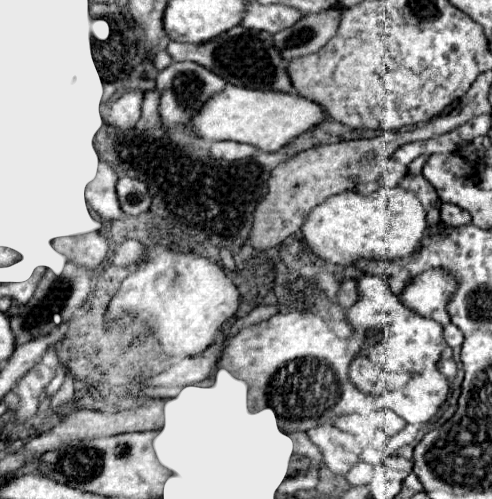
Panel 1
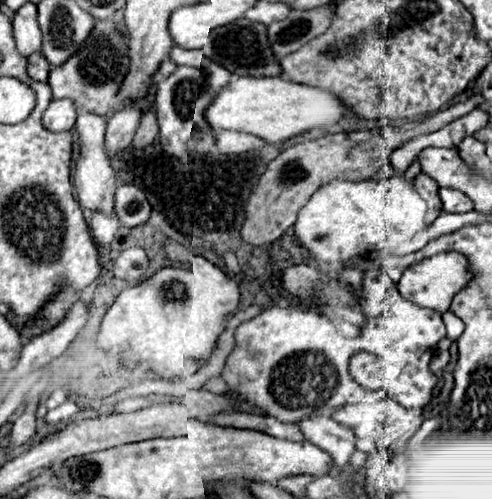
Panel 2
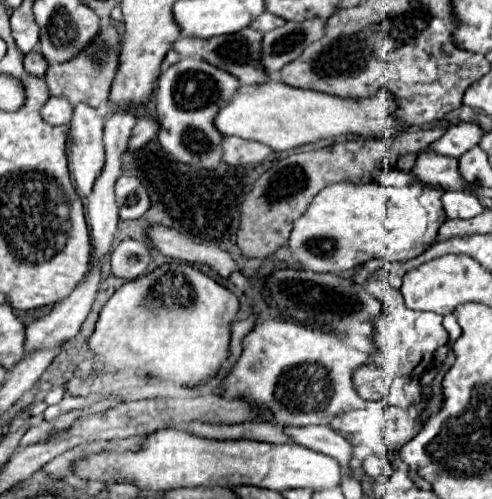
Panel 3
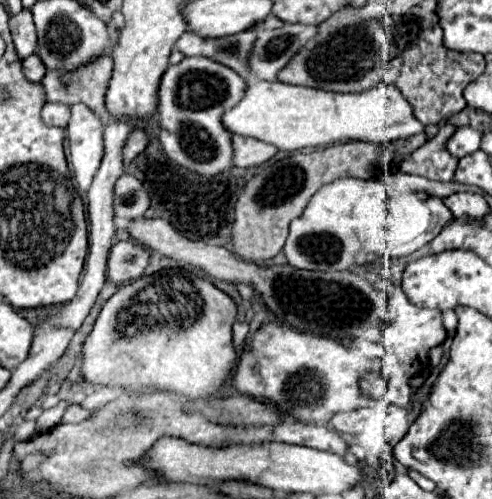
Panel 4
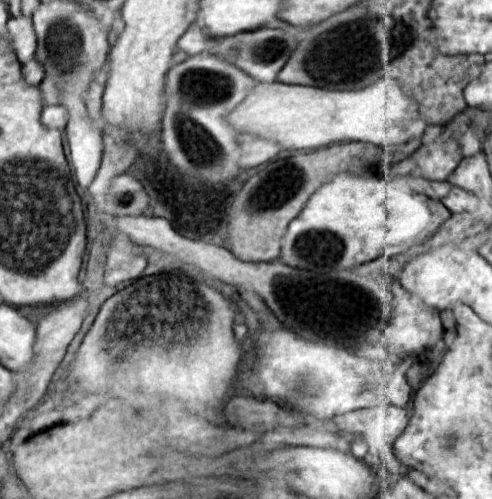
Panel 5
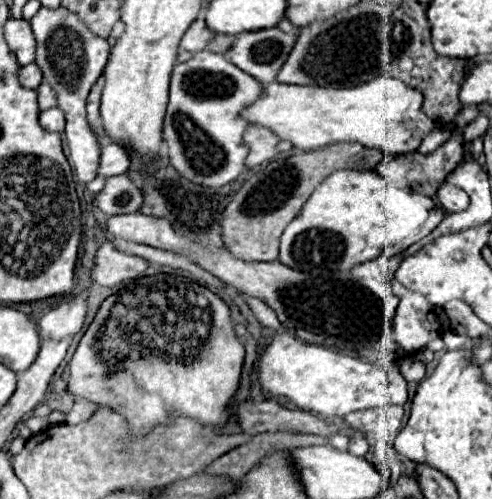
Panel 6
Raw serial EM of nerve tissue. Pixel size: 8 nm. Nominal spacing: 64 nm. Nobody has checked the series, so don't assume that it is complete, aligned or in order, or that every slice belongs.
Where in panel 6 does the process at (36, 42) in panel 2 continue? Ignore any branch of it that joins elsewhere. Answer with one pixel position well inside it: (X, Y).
(18, 35)

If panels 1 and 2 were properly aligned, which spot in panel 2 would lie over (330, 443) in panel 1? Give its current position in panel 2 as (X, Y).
(330, 435)

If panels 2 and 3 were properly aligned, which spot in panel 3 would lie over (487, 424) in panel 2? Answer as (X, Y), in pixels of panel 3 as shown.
(487, 432)

